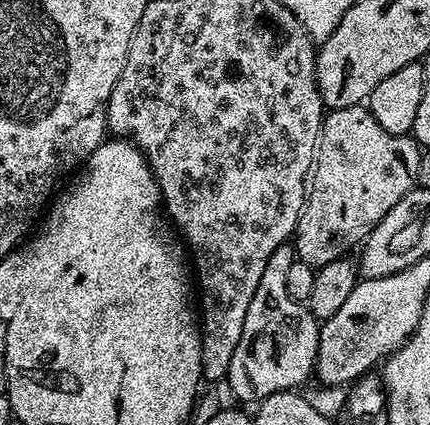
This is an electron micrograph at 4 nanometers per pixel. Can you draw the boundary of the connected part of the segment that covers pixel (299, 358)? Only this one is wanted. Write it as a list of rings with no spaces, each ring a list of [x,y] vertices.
[[[285,243],[277,246],[277,250],[269,254],[269,262],[265,262],[261,282],[257,282],[257,294],[253,294],[253,302],[249,302],[249,310],[245,314],[241,342],[237,342],[237,351],[233,353],[233,362],[229,362],[225,381],[226,387],[231,387],[232,394],[239,400],[258,402],[269,394],[302,389],[308,383],[306,380],[312,379],[320,321],[316,320],[310,308],[300,301],[289,298],[289,290],[285,290],[285,270],[289,270],[289,266],[296,258],[294,247],[290,243]]]

